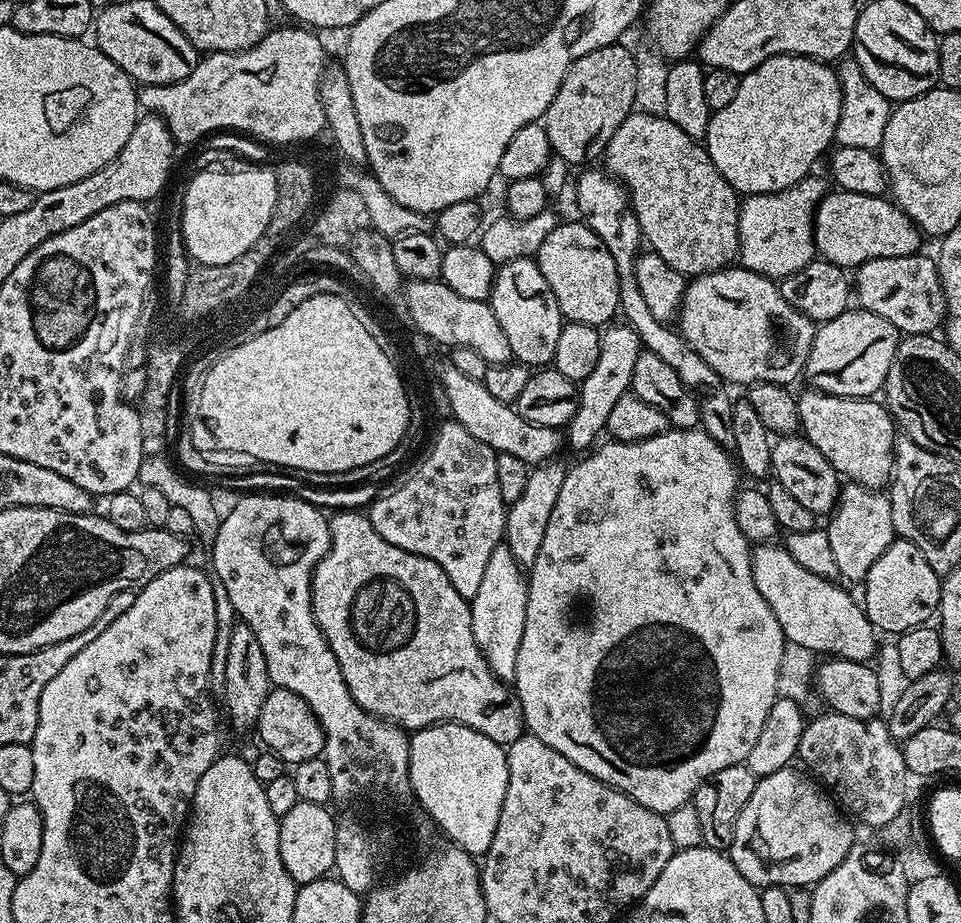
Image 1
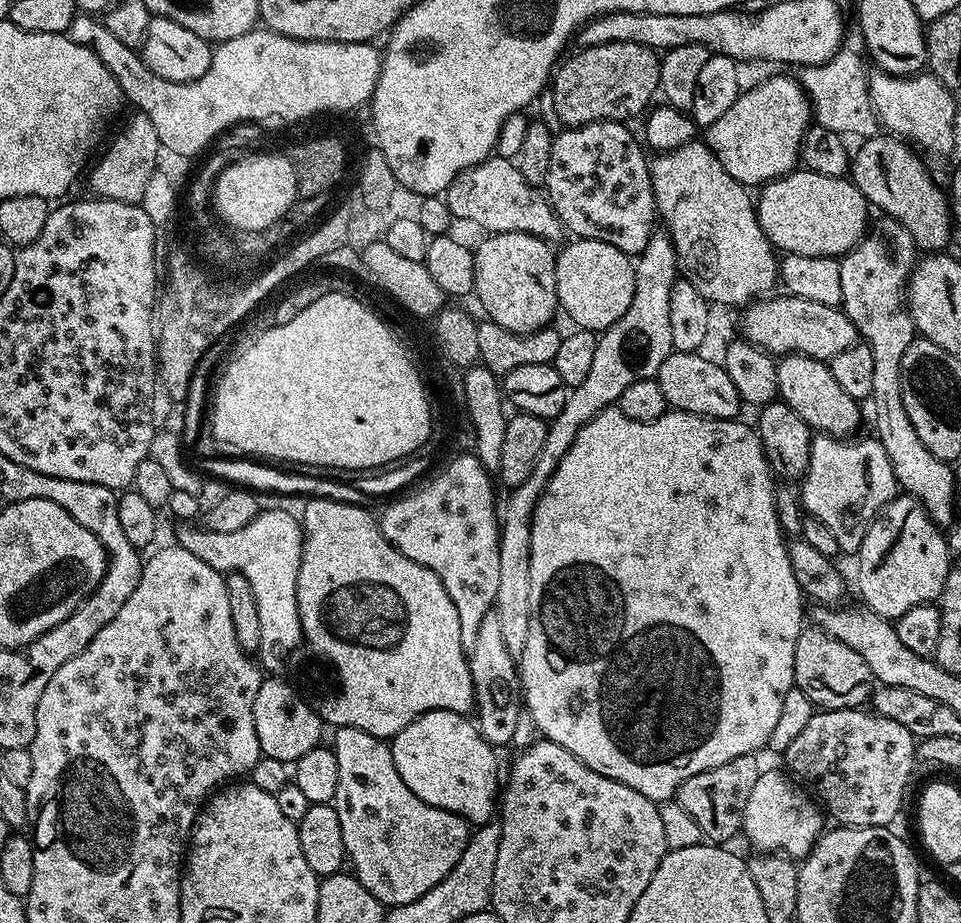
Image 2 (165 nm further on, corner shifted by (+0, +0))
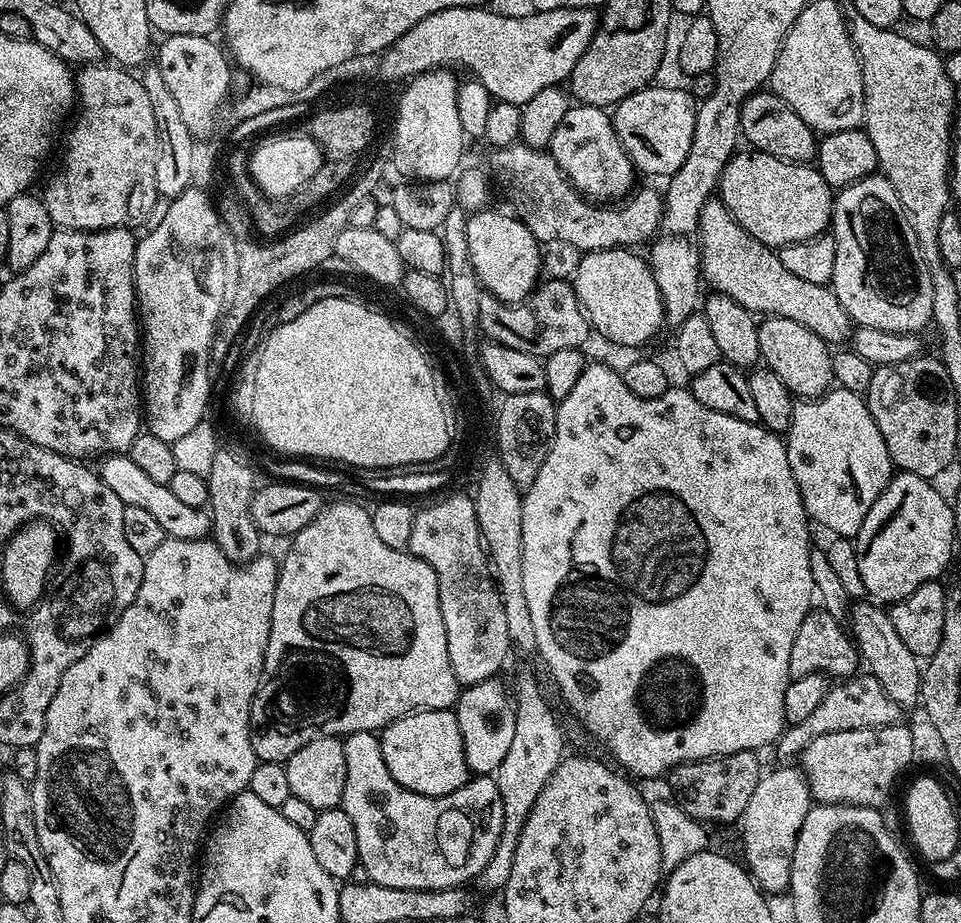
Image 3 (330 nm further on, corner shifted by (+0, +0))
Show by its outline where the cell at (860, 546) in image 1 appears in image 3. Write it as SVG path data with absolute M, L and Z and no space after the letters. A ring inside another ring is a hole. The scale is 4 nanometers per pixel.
M839 386L833 387L823 396L804 398L792 405L792 417L786 433L790 470L794 470L794 482L802 494L804 508L808 511L809 521L821 524L836 538L855 538L870 506L878 502L878 494L886 490L892 481L894 465L882 442L882 434L868 409L867 399L861 393L851 392Z

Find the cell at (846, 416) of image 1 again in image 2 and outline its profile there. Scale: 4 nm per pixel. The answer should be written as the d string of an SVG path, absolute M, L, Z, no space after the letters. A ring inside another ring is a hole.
M784 354L776 365L778 374L778 396L806 421L809 428L825 436L848 438L860 424L861 405L834 379L831 367L825 361L815 360L809 356Z

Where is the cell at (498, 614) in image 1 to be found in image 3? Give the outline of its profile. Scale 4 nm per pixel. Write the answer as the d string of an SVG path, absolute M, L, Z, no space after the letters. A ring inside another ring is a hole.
M503 679L469 684L457 695L454 711L458 718L458 730L462 734L462 746L469 773L476 776L494 774L502 766L502 758L510 751L514 739L516 706L511 695L504 693Z

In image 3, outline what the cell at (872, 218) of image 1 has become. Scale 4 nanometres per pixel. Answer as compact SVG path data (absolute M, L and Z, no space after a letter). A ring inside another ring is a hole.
M755 150L737 151L722 170L718 185L719 199L730 210L730 214L758 242L768 245L773 250L779 250L786 244L797 244L803 240L812 240L823 236L829 231L832 222L832 206L834 189L822 178L820 169L807 164L792 164L788 160L779 160L765 152Z

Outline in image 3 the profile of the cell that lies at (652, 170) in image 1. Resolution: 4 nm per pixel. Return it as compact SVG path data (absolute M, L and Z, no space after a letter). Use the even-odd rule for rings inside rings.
M710 198L702 206L700 215L700 270L705 285L712 292L721 292L747 312L760 318L777 316L790 318L806 330L814 330L829 346L840 346L854 331L852 319L846 314L842 302L833 294L831 287L818 282L802 282L782 266L779 251L758 242L730 214L719 198Z

